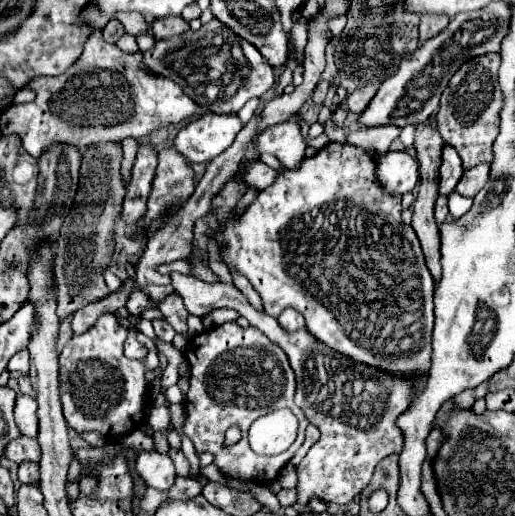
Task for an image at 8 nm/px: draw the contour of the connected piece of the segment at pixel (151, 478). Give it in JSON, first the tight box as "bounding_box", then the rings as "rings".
{"bounding_box":[135,450,177,490],"rings":[[[155,450],[139,452],[135,456],[135,468],[137,468],[137,474],[151,488],[157,488],[157,490],[169,490],[177,476],[171,458],[167,454],[159,454]]]}

